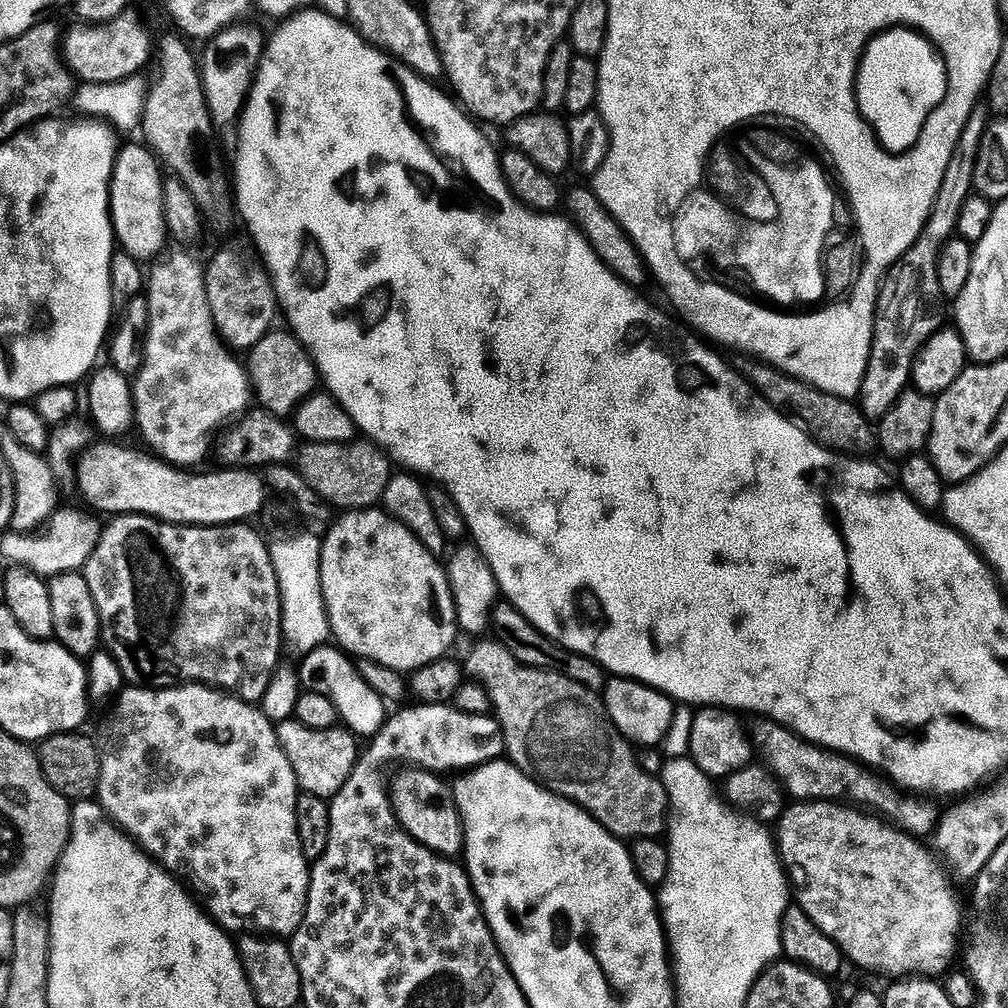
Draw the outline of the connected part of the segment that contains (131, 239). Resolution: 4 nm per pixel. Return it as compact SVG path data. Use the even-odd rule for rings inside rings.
M139 143L129 148L121 147L116 154L116 165L112 168L112 183L108 190L108 207L112 218L112 231L115 239L129 252L136 262L152 262L161 255L166 241L164 223L163 189L160 177L156 174L155 159L147 147Z

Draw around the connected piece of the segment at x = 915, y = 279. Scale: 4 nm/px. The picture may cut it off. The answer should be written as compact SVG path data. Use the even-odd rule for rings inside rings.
M965 130L960 136L958 146L950 158L950 166L946 166L946 174L942 178L942 186L938 190L938 198L932 207L930 218L926 222L923 234L914 242L914 246L893 266L891 273L884 278L880 290L880 301L876 304L876 329L872 332L872 349L866 366L864 381L860 387L858 407L869 421L879 422L894 406L894 402L909 387L912 379L912 363L920 353L920 348L935 334L939 328L945 327L944 292L940 289L940 251L951 236L957 235L958 218L962 214L962 206L968 196L973 195L972 179L974 166L978 162L978 146L982 142L982 131Z

